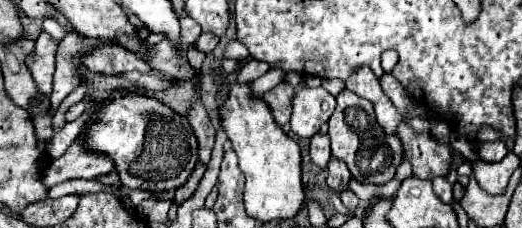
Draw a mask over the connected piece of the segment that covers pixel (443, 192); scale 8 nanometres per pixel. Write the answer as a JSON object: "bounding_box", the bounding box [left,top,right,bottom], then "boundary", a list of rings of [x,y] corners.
{"bounding_box":[433,177,453,203],"boundary":[[[437,177],[437,179],[433,179],[433,191],[435,191],[435,195],[437,195],[443,203],[451,203],[451,201],[453,201],[451,183],[449,183],[445,177]]]}

